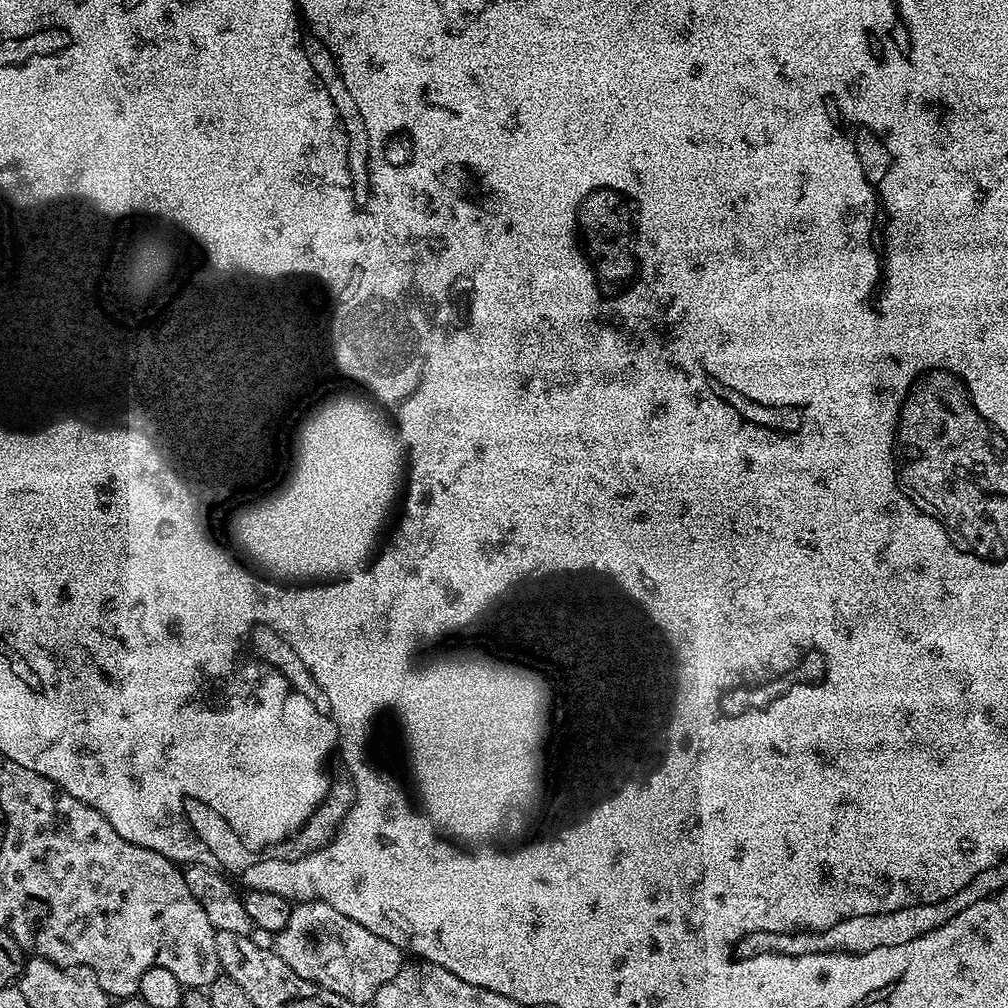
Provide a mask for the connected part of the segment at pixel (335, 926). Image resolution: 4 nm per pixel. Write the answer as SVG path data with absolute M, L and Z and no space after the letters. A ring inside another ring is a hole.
M305 900L297 903L292 909L286 926L275 933L276 951L302 978L322 986L326 990L334 990L334 994L342 994L353 1006L371 1005L375 1001L378 990L398 974L398 970L406 963L405 953L401 952L394 942L386 942L386 938L378 938L378 934L370 934L366 926L358 926L354 918L346 918L346 914L338 914L334 906L326 906L321 900Z

